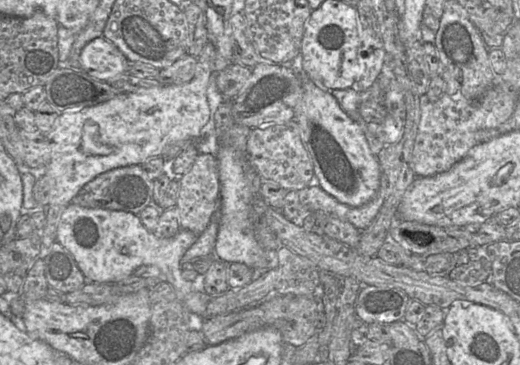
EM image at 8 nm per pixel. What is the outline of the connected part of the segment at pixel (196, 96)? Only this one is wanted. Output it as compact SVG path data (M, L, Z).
M208 41L197 57L195 76L188 83L162 85L135 93L124 92L101 104L59 114L55 126L45 134L51 146L50 160L44 169L44 174L50 179L50 201L45 206L46 224L42 229L39 258L44 260L51 245L57 241L58 222L67 206L86 183L111 169L140 165L149 158L161 156L165 148L179 141L200 138L203 128L210 119L207 91L210 76L215 70L216 58L216 48Z

